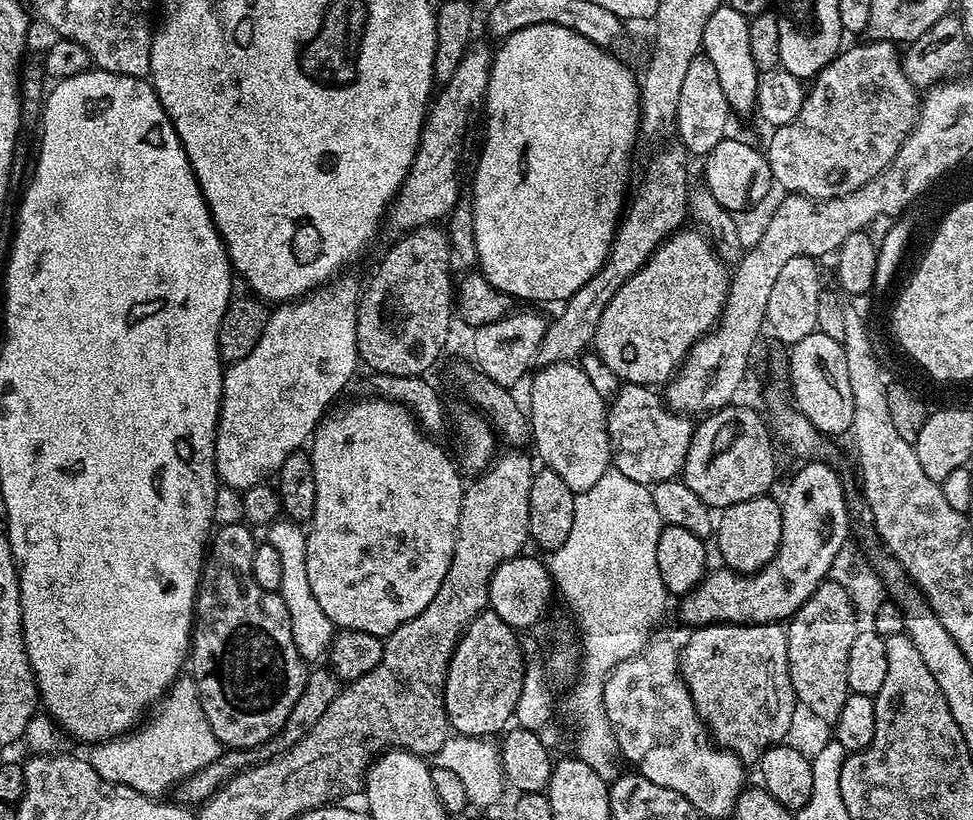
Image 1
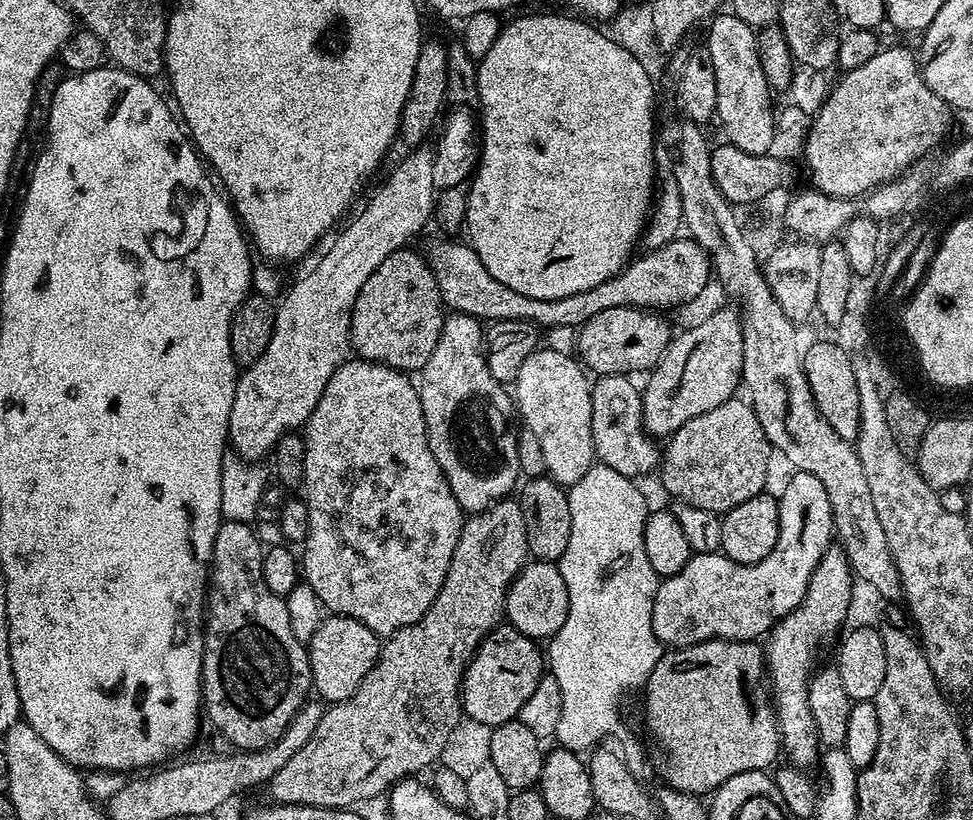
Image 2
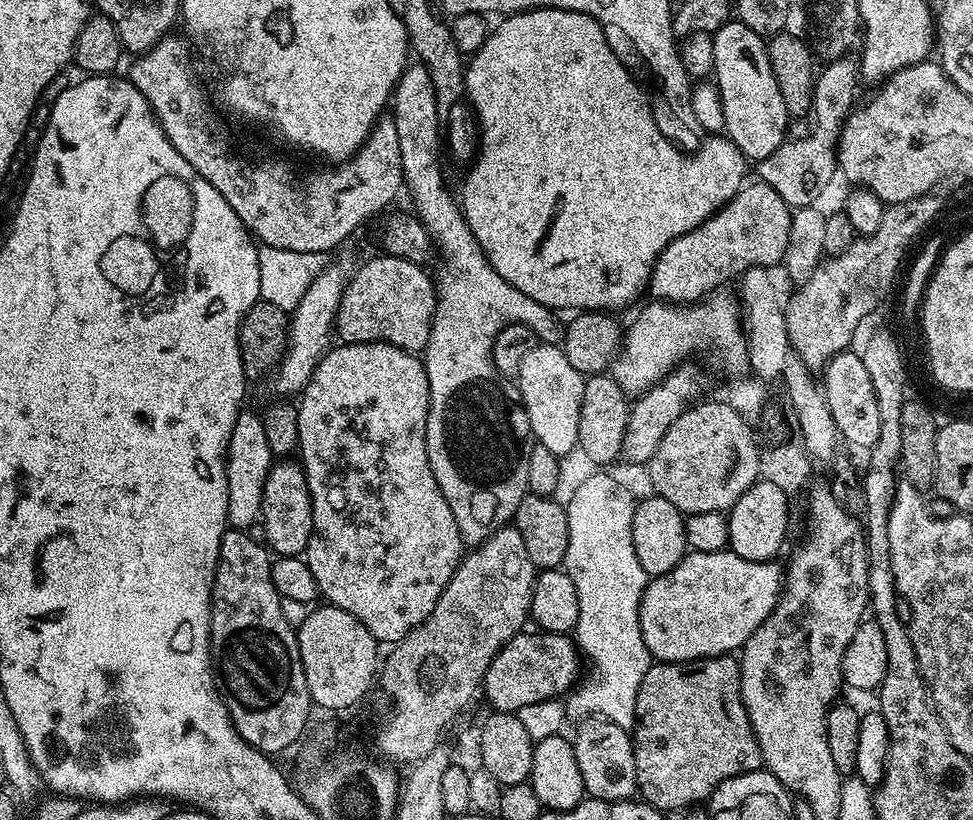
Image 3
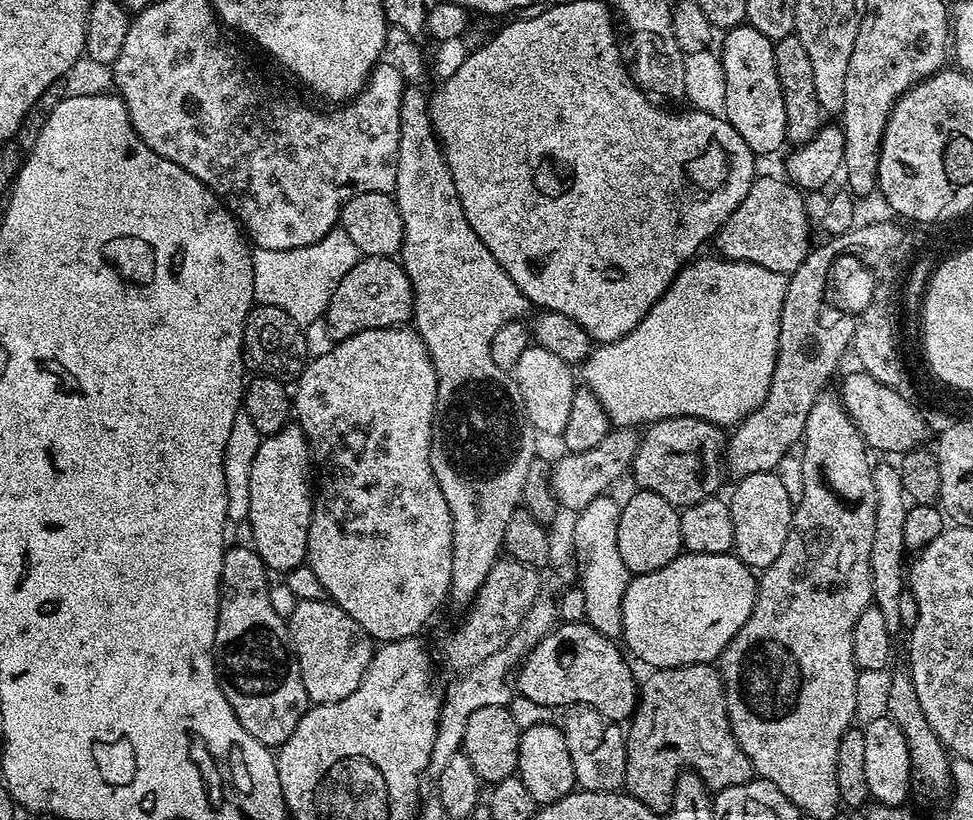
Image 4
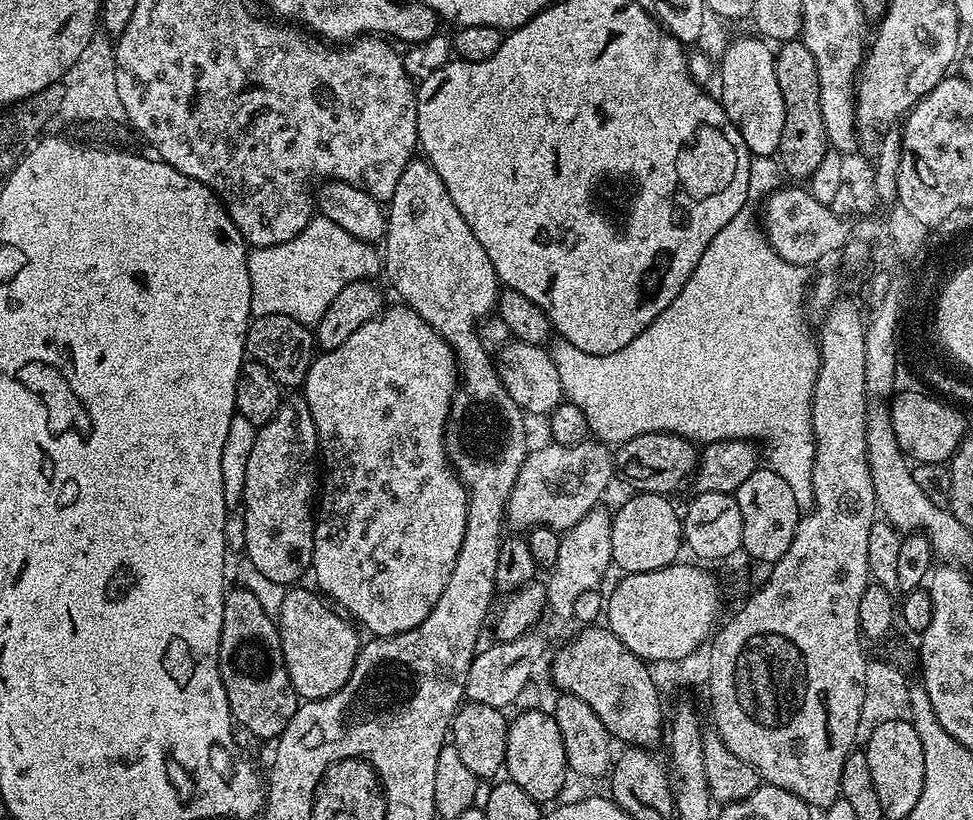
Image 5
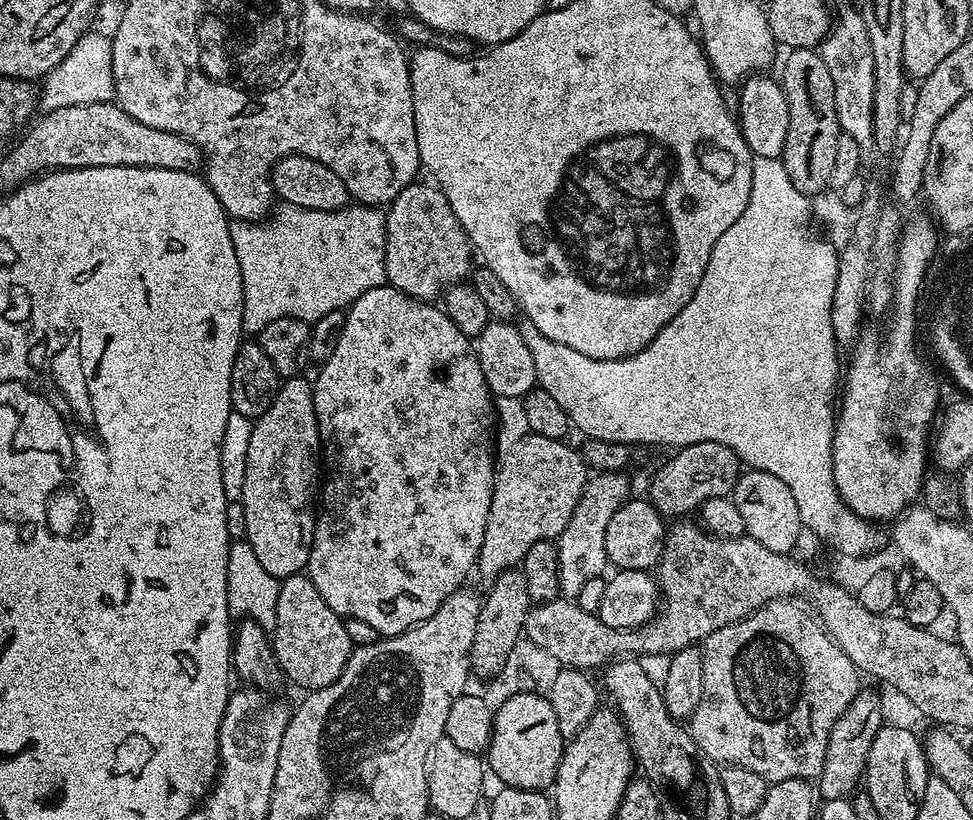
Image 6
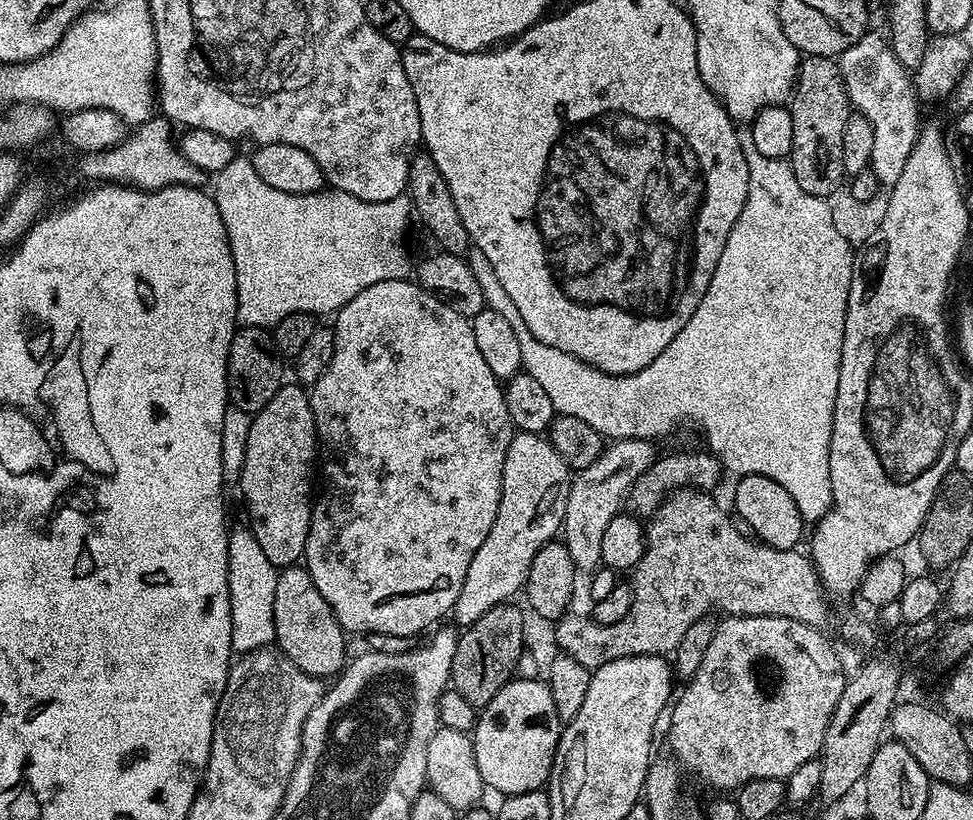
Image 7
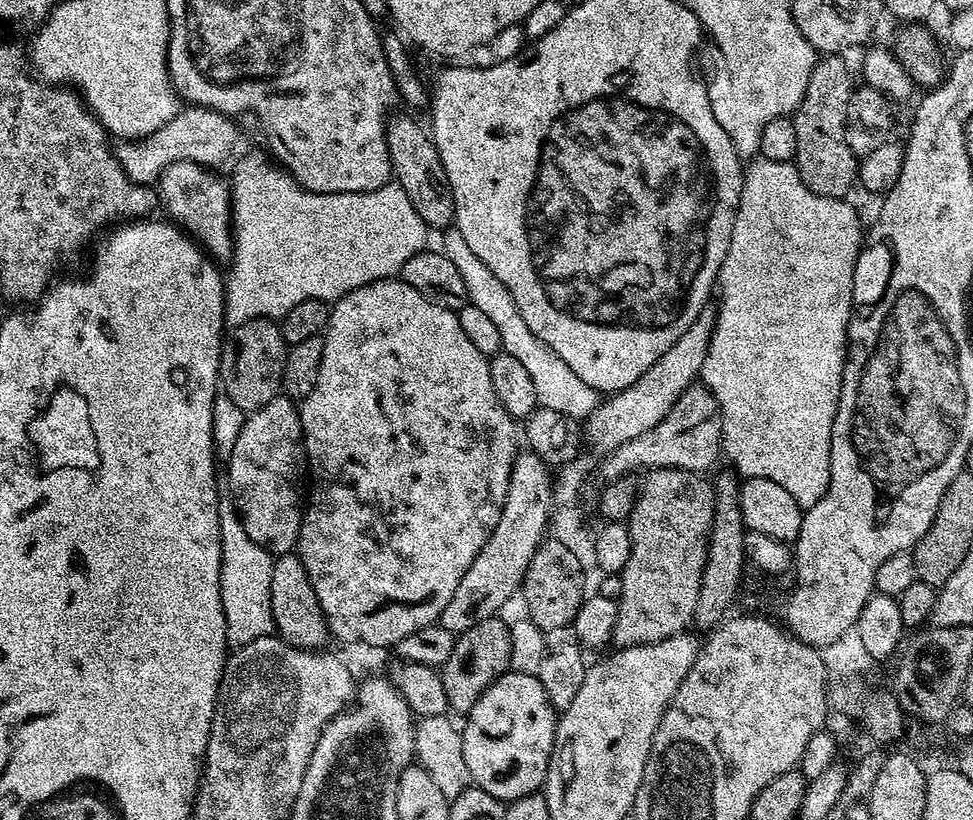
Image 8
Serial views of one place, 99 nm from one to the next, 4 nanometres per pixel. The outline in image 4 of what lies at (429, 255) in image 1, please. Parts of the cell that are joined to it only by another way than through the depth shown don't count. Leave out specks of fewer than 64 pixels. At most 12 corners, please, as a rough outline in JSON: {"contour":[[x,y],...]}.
{"contour":[[360,259],[338,282],[333,341],[413,319],[399,259]]}

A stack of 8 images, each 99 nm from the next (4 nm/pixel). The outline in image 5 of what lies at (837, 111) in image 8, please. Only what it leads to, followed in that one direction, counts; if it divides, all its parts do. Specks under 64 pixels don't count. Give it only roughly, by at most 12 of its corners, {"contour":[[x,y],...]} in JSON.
{"contour":[[800,38],[775,54],[786,102],[778,159],[811,178],[830,150],[818,66]]}

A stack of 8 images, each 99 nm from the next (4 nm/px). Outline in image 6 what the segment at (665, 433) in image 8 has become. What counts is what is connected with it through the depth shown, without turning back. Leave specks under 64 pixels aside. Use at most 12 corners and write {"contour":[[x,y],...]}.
{"contour":[[596,472],[558,537],[560,591],[609,567],[606,526],[629,499],[624,472]]}

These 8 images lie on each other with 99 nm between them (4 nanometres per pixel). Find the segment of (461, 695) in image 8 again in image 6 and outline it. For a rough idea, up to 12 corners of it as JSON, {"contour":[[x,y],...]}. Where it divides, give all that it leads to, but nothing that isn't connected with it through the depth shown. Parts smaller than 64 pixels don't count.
{"contour":[[523,571],[491,581],[470,668],[492,676],[522,640],[534,601]]}

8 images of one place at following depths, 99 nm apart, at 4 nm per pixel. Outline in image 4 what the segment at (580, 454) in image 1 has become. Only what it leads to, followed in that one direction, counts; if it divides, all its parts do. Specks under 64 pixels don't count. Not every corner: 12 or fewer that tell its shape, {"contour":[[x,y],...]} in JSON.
{"contour":[[529,346],[514,379],[537,433],[563,437],[578,380]]}

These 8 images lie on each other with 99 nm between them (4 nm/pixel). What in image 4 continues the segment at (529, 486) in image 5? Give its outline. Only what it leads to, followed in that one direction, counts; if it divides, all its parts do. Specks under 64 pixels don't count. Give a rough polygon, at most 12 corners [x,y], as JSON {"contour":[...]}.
{"contour":[[634,428],[609,431],[594,450],[561,455],[550,487],[579,510],[627,473],[640,448]]}

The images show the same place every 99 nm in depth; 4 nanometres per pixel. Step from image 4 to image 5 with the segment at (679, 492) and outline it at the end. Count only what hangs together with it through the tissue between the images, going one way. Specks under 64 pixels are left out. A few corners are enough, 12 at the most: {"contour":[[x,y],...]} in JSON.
{"contour":[[669,432],[614,452],[633,489],[673,494],[693,479],[698,448]]}

